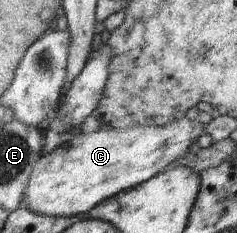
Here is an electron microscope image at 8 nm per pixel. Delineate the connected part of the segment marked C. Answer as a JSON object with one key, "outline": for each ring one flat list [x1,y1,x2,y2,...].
{"outline":[[183,118,163,128,135,126,119,130,110,127,94,133,81,132,52,152,46,150,39,158,25,192,25,209,52,217,85,214,101,201,162,173,173,162,188,154,189,148,204,133,205,124,198,118,194,121]]}

